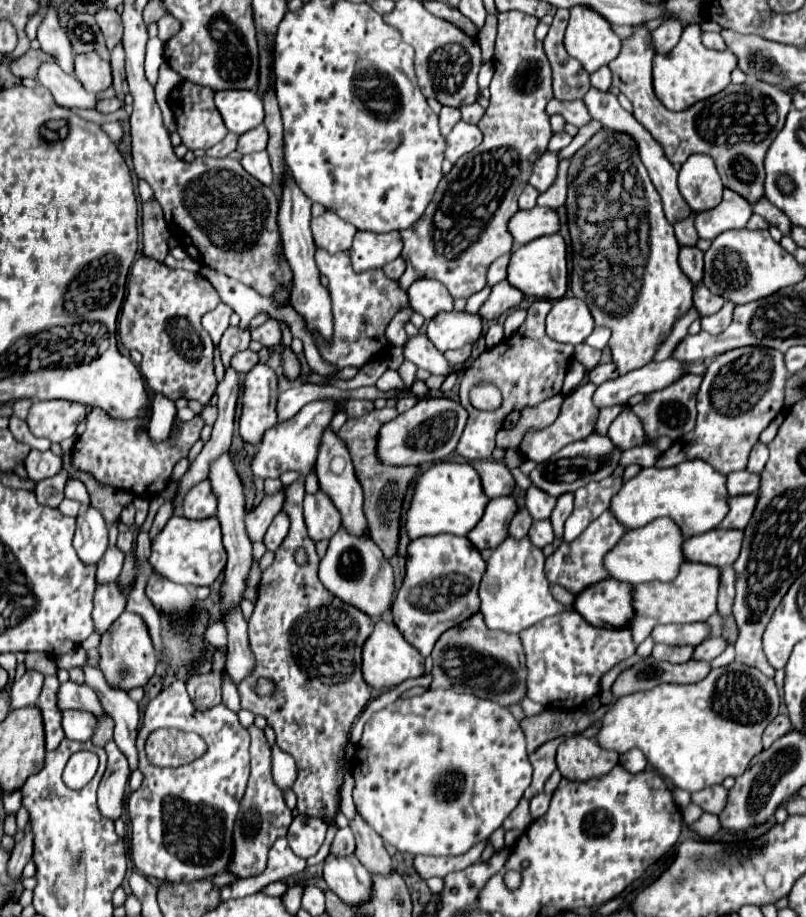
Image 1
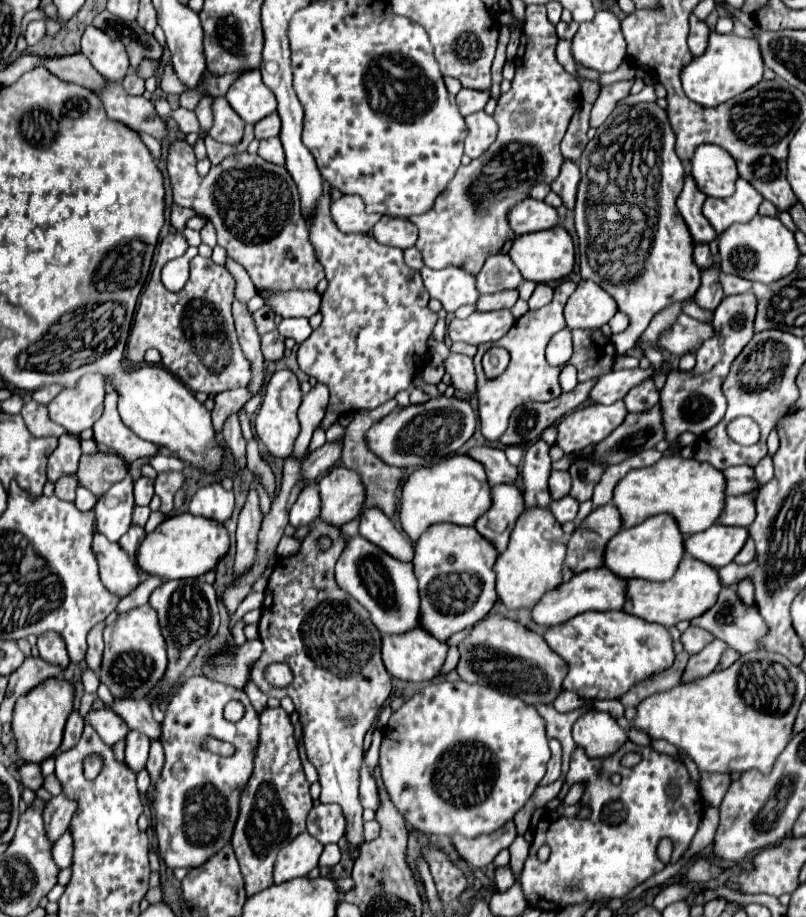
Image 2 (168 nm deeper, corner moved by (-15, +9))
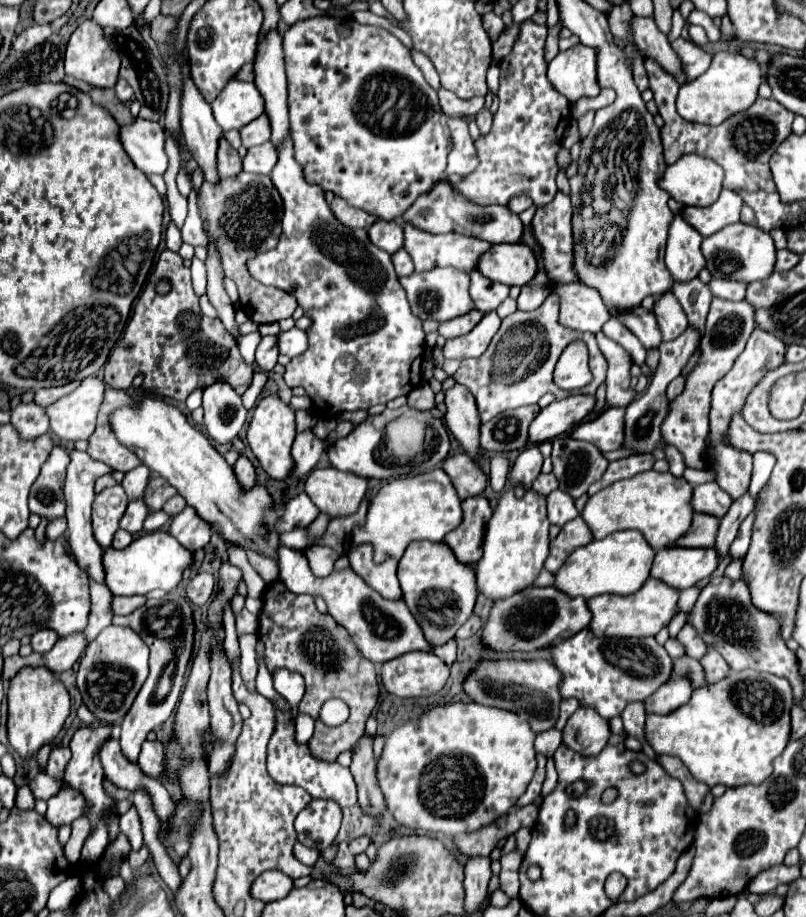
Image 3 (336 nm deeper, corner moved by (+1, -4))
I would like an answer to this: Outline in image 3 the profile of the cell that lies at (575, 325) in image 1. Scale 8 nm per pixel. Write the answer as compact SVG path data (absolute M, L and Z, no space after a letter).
M568 283L568 285L554 285L552 289L560 297L560 325L574 329L574 331L590 331L598 333L602 325L610 319L600 295L596 289Z

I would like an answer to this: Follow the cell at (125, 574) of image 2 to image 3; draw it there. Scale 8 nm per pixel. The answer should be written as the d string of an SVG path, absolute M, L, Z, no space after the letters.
M70 451L70 465L68 465L68 477L64 485L64 497L66 497L66 519L68 519L68 547L80 565L88 573L92 581L100 581L104 585L104 567L102 567L102 547L96 545L96 539L92 535L92 525L90 525L90 511L92 511L92 501L94 501L94 481L100 475L111 474L114 469L94 461L88 453L80 451Z

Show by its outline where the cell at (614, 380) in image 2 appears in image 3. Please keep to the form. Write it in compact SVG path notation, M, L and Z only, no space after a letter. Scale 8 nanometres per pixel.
M570 395L562 401L550 403L532 421L528 439L532 443L542 443L562 433L570 433L574 425L580 425L594 413L596 395Z

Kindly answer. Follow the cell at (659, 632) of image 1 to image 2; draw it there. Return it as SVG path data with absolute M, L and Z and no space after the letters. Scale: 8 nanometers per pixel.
M722 586L720 594L718 594L718 602L712 608L708 608L704 614L696 616L692 620L692 626L700 626L700 628L712 632L716 638L724 640L730 648L738 650L740 654L748 654L752 650L758 650L760 648L760 640L768 634L768 626L762 620L758 608L756 606L746 606L740 600L740 596L738 596L734 586Z

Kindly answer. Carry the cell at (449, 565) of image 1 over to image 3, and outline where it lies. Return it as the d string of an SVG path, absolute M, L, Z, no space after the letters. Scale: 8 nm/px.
M410 543L398 563L398 579L404 603L416 617L416 623L424 629L424 637L428 637L428 645L432 645L432 649L444 645L444 641L450 641L474 611L478 595L474 569L462 561L456 561L456 557L452 557L452 549L444 543Z

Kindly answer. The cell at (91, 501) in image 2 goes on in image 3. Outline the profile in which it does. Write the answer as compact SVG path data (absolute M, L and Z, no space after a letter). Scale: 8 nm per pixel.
M56 517L56 519L52 519L52 521L48 523L46 535L48 535L48 539L58 539L58 537L64 533L64 529L66 529L64 517Z

